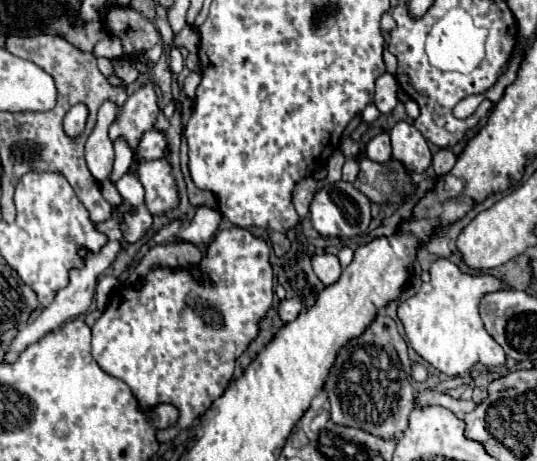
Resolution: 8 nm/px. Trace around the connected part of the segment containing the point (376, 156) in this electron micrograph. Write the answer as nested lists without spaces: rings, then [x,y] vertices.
[[[380,133],[380,135],[372,137],[372,139],[364,145],[364,149],[366,149],[366,157],[368,157],[368,159],[372,159],[372,161],[376,161],[376,163],[388,161],[390,155],[392,155],[392,147],[390,147],[390,137],[388,137],[388,133]]]

